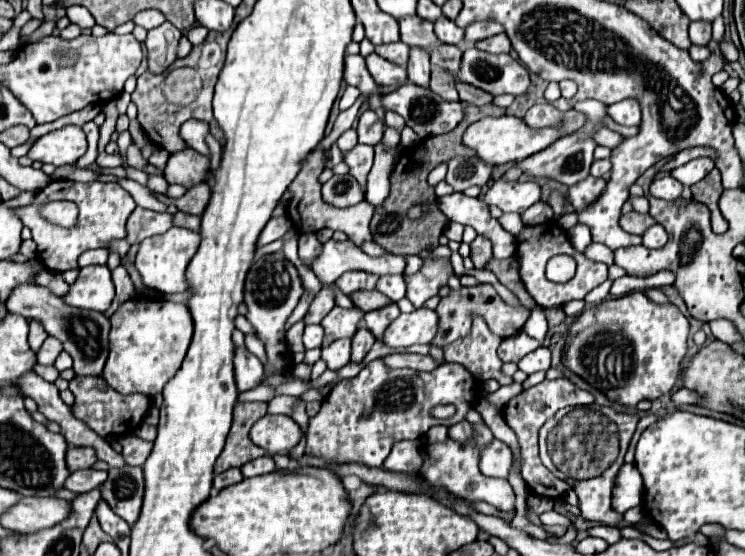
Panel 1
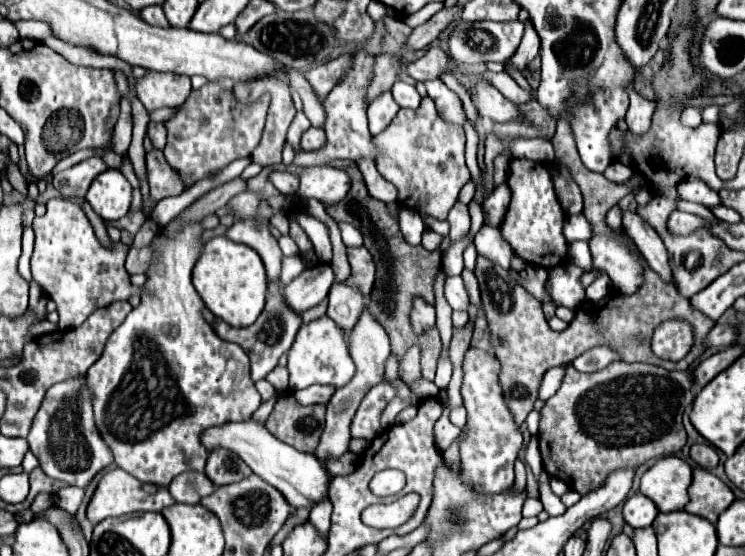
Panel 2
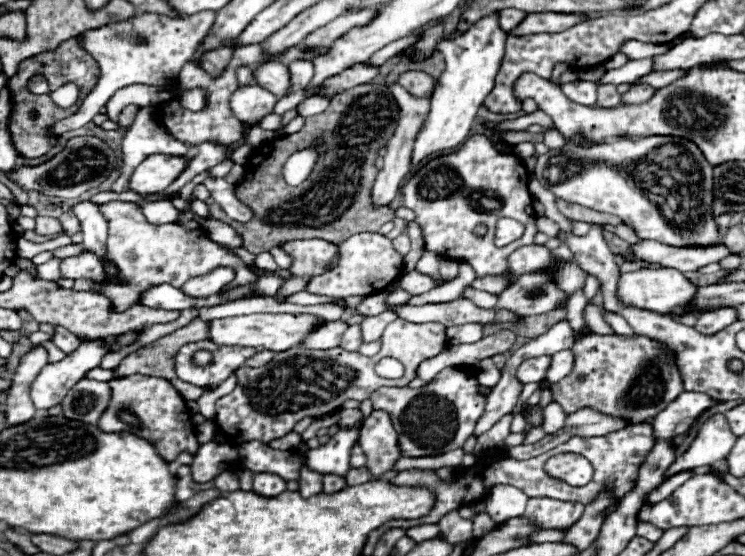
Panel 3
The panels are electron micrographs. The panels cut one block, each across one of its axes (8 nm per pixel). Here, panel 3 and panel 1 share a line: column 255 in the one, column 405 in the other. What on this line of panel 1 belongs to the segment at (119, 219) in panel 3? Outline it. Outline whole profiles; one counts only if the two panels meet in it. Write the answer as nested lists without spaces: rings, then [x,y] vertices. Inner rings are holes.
[[[424,258],[422,266],[414,274],[404,274],[406,280],[406,298],[416,306],[424,306],[426,300],[438,296],[438,290],[448,284],[450,276],[454,274],[450,260],[430,260]]]

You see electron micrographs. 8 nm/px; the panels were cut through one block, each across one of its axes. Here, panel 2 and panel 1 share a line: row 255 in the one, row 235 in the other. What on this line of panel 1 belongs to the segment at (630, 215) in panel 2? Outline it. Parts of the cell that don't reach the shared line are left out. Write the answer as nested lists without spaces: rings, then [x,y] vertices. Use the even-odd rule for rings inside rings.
[[[654,224],[652,228],[648,228],[644,234],[642,234],[642,246],[654,250],[654,248],[662,248],[668,240],[668,234],[666,230],[660,226],[660,224]]]

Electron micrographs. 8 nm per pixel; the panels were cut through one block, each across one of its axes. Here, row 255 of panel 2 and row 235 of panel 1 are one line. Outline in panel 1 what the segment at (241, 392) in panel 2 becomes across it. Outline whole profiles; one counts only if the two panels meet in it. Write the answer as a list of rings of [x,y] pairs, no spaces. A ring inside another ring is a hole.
[[[170,228],[170,232],[142,240],[138,254],[136,254],[136,268],[142,276],[144,286],[154,288],[154,290],[164,292],[164,294],[186,292],[188,290],[186,266],[190,264],[198,246],[200,246],[200,234],[186,230],[186,228]]]

